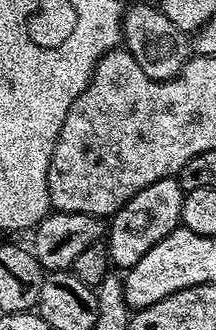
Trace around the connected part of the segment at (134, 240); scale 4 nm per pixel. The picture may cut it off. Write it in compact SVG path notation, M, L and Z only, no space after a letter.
M176 178L159 180L146 186L146 190L138 190L138 194L134 194L134 198L130 198L117 210L116 215L111 217L110 227L106 232L109 261L115 267L117 264L121 270L133 268L142 258L142 254L146 254L146 250L158 246L158 242L166 238L166 234L181 227L184 193L179 179Z

